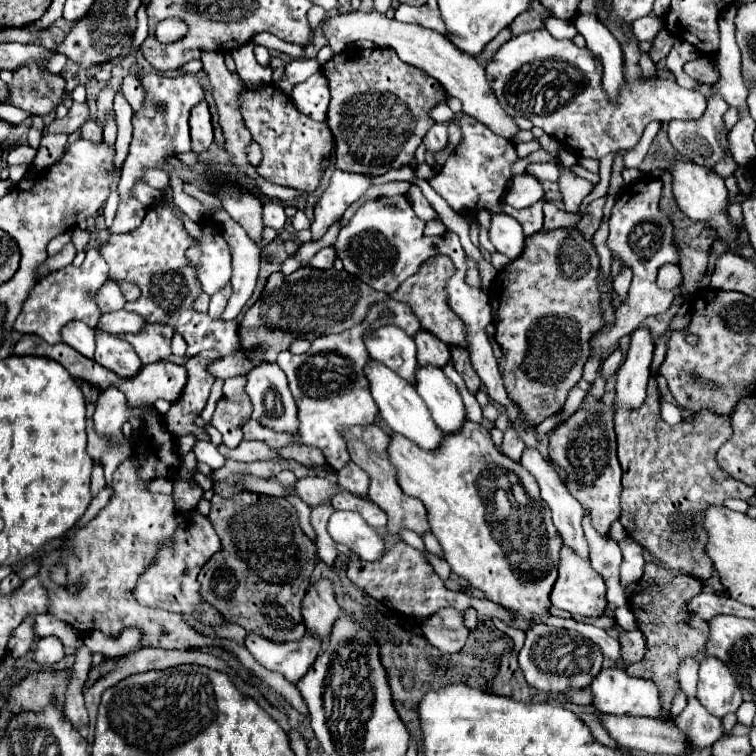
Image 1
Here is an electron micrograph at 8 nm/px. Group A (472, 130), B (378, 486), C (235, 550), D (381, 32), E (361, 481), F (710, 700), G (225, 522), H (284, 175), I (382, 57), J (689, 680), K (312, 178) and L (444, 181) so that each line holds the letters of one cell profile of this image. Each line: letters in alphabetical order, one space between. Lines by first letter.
A L
B
C G
D
E
F
H K
I
J

